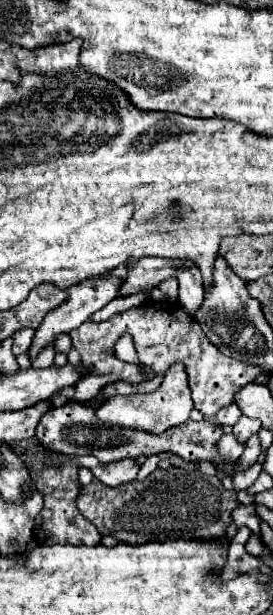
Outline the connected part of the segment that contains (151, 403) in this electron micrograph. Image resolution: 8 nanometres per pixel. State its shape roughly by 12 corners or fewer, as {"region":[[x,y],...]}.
{"region":[[183,365],[157,391],[115,395],[97,409],[103,423],[157,435],[193,409]]}

